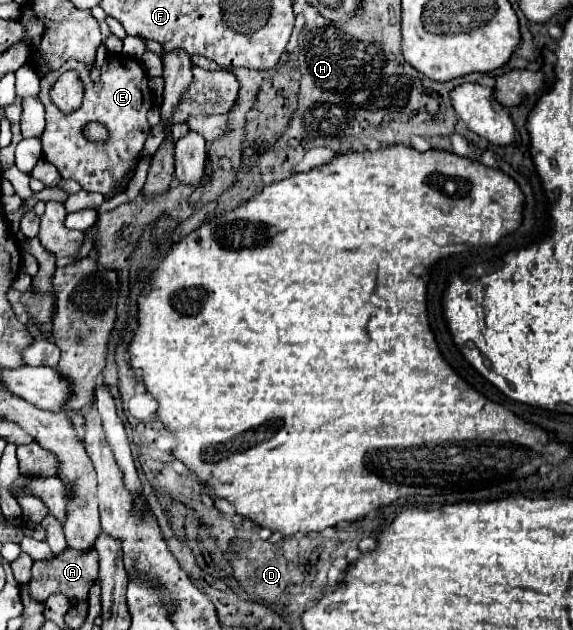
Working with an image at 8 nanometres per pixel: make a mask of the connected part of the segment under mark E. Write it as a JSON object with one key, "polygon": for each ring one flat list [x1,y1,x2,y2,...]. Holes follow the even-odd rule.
{"polygon":[[108,54,100,82,94,84,90,82,90,68,78,64,76,60,68,60,66,64,62,64,60,70,50,72,50,76,44,76,40,80,40,88,40,102,46,106,46,128,42,134,44,160,54,164,62,178,76,180,86,192,100,192,104,196,120,194,122,180,138,166,146,136,150,132,146,112,154,106,154,98,148,88,148,76,142,70,140,62,122,54],[68,70,78,72,80,82,84,86,84,100,78,110,66,114,58,110,58,106,50,100,50,88],[88,122,102,122,108,128,108,144,94,144,82,136,82,128]]}

